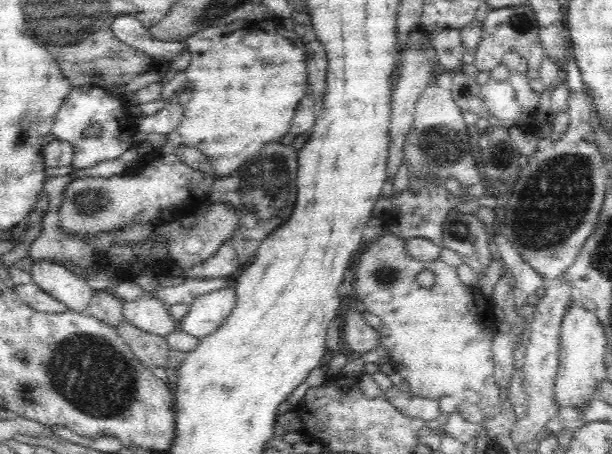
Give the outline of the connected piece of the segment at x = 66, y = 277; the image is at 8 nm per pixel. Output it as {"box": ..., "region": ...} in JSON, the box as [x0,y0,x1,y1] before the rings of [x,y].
{"box":[32,262,94,313],"region":[[[34,262],[32,282],[48,296],[60,301],[69,311],[83,313],[90,304],[94,291],[85,277],[56,262]]]}

